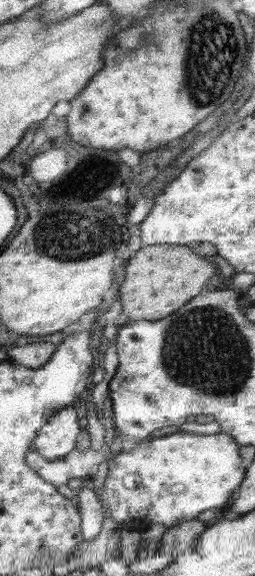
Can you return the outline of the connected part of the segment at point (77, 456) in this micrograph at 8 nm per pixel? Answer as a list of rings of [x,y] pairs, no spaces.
[[[107,448],[95,450],[76,449],[65,459],[49,461],[42,454],[32,450],[27,456],[29,466],[39,473],[41,478],[53,486],[67,486],[73,478],[88,482],[97,472],[102,462],[110,461],[111,454]]]

